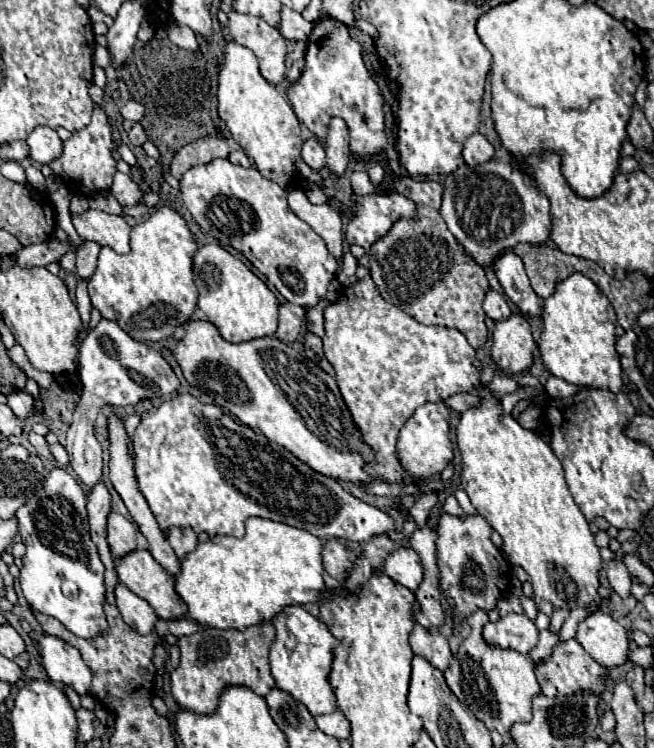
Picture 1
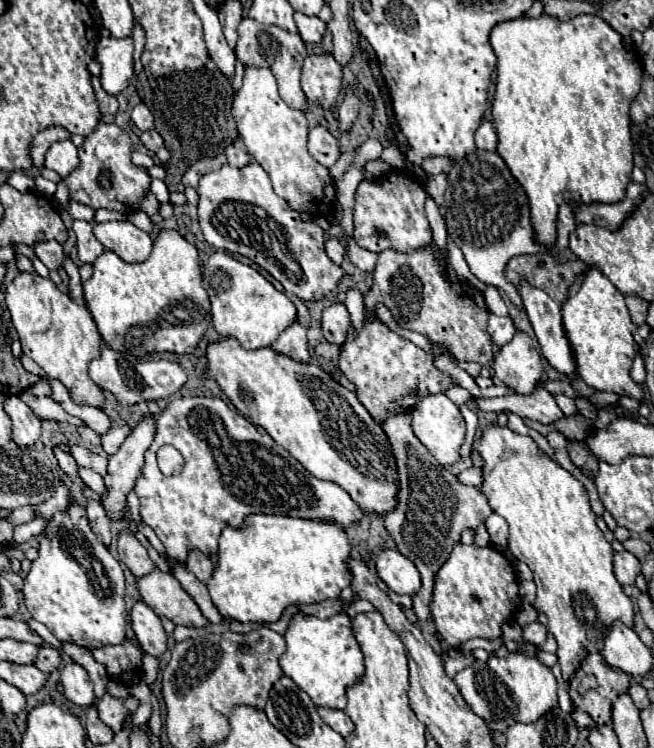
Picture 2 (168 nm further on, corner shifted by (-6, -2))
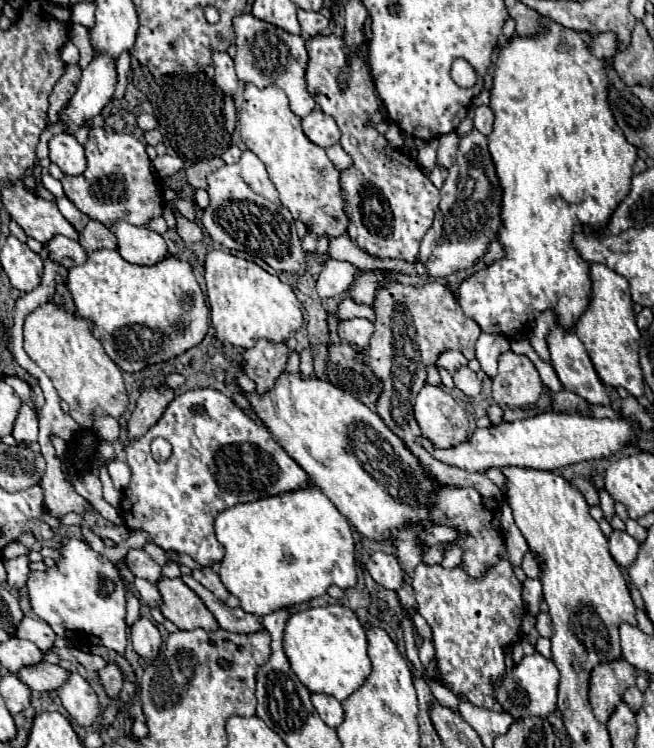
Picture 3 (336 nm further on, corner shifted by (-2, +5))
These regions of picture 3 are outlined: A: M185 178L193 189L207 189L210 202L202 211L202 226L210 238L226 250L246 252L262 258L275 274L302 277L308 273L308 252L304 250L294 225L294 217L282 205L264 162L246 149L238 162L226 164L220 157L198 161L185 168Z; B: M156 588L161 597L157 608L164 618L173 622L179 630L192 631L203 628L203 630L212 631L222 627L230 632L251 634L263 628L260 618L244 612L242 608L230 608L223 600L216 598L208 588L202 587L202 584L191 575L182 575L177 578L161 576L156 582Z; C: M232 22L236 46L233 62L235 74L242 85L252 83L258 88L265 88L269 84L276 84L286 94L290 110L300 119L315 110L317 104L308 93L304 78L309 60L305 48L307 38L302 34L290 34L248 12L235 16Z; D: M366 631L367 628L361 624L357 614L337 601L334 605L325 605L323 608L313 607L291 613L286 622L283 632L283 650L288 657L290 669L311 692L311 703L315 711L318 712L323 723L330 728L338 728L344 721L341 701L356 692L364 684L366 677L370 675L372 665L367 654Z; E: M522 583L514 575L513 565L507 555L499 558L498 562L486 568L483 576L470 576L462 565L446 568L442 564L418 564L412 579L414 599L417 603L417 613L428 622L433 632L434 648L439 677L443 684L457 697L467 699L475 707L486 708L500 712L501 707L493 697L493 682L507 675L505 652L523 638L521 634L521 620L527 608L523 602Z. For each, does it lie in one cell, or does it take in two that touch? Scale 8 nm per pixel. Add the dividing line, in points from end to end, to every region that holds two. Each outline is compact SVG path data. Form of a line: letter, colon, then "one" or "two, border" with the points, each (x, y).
A: two, border (224, 163), (206, 177), (207, 188)
B: two, border (178, 577), (204, 604), (219, 626)
C: one
D: two, border (311, 693), (326, 693), (333, 695), (340, 701)
E: one

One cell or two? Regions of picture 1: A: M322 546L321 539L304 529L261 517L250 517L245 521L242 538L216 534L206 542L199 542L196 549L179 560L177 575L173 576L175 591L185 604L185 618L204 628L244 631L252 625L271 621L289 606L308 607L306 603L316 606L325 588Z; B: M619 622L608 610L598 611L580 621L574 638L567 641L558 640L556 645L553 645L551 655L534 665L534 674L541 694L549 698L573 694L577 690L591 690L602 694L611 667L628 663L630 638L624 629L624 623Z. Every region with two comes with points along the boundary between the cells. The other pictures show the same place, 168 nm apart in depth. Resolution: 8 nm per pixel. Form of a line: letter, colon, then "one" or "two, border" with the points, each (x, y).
A: one
B: two, border (572, 638), (594, 660), (609, 669)

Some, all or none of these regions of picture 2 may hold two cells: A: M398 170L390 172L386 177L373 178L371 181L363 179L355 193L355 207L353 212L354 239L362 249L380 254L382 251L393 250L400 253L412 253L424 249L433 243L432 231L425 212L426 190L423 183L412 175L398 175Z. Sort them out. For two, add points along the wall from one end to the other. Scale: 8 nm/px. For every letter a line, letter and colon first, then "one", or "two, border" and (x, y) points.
A: one

